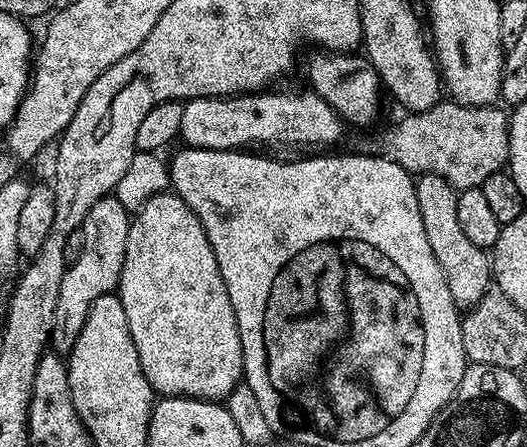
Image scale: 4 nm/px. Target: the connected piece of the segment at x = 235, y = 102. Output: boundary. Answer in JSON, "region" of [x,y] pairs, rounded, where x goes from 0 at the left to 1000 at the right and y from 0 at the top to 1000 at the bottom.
{"region":[[[503,199],[459,213],[393,213],[349,230],[342,311],[355,327],[400,338],[476,331],[476,320],[548,320],[562,329],[622,333],[657,289],[638,246],[590,199],[524,204]]]}

